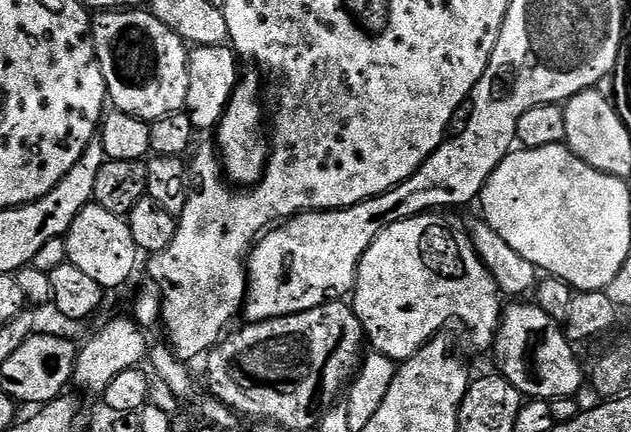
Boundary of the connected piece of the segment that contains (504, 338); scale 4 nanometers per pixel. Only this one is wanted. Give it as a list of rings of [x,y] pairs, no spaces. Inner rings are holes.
[[[518,301],[513,305],[507,306],[504,311],[502,324],[498,330],[496,340],[496,352],[498,351],[498,359],[502,362],[500,373],[512,385],[516,385],[516,389],[524,397],[530,399],[545,399],[553,401],[555,399],[573,399],[579,393],[582,382],[587,382],[588,375],[582,372],[582,363],[578,360],[575,344],[566,338],[563,324],[559,320],[553,319],[537,302]]]

